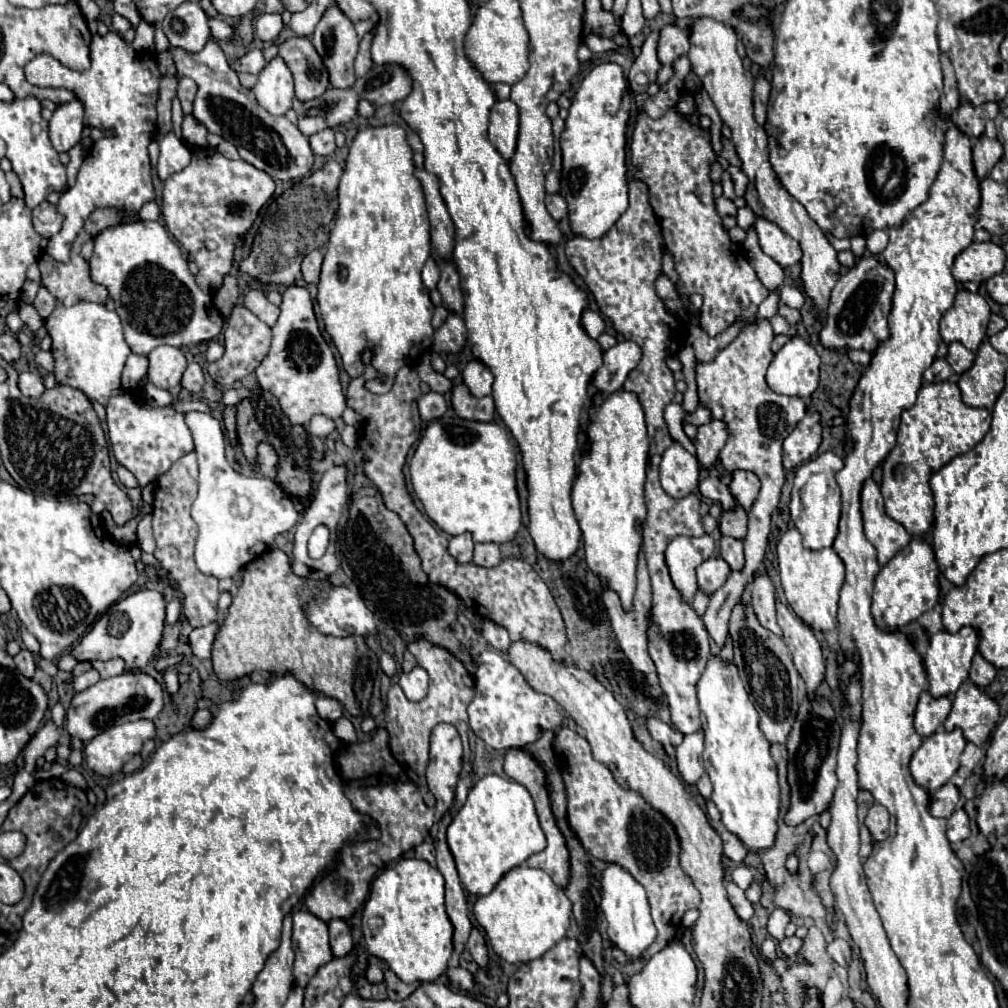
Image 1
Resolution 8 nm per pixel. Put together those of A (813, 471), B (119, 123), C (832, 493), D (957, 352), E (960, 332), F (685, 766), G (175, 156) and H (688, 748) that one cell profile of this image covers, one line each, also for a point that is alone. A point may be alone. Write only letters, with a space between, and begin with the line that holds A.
A C
B
D
E
F H
G

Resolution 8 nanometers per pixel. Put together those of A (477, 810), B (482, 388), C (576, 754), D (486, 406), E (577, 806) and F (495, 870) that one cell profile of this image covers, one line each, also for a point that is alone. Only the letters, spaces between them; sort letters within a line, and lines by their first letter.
A F
B
C E
D

